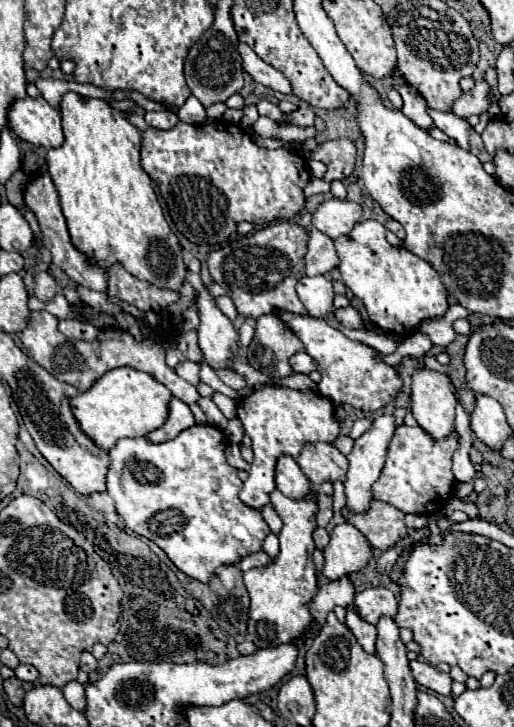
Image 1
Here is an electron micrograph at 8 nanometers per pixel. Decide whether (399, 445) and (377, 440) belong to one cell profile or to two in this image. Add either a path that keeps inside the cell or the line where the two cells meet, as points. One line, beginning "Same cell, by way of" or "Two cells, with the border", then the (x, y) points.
Two cells, with the border (374, 499), (372, 486), (374, 482), (380, 479), (389, 443), (397, 427)

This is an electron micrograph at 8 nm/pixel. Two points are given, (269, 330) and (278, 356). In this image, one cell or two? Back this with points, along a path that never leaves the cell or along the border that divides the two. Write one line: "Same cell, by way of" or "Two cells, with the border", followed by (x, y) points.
Same cell, by way of (280, 342)

